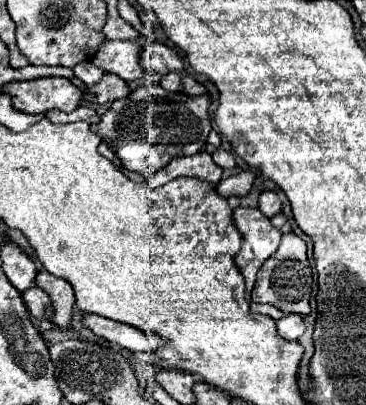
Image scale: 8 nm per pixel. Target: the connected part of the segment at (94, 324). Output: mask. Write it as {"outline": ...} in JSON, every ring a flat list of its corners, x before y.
{"outline":[[92,314,84,316,84,324,90,326,94,334,98,334,98,336,106,338,108,342,118,344,120,348,126,348,130,352,156,352,158,348,162,348,166,344,166,338,162,338,162,336,142,334,134,326,128,326,122,322,112,322,112,320,106,320,100,316,92,316]]}

